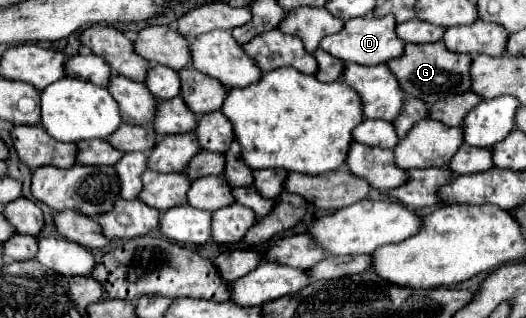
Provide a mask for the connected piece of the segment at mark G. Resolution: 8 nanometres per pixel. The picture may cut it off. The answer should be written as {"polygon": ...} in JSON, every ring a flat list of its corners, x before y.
{"polygon":[[442,42,436,44,406,44,404,54,400,58,388,60,386,66,394,72,398,78,398,84,404,94,410,94,412,98,424,100,424,104,434,104,436,100,442,100,446,96,468,92,470,88,470,56,468,54,454,54,444,48]]}

